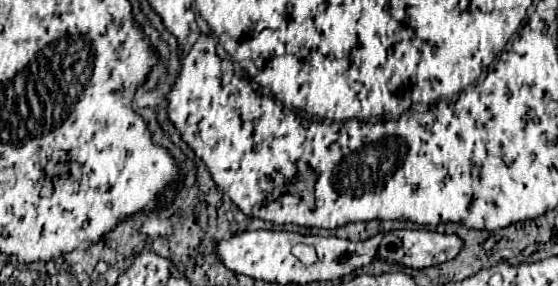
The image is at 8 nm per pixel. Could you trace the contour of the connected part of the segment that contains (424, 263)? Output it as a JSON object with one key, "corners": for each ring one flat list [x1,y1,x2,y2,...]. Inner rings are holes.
{"corners":[[425,229,399,231,399,239,405,253,401,263,413,269,439,265,453,259,463,249,463,241,457,235,443,235]]}

